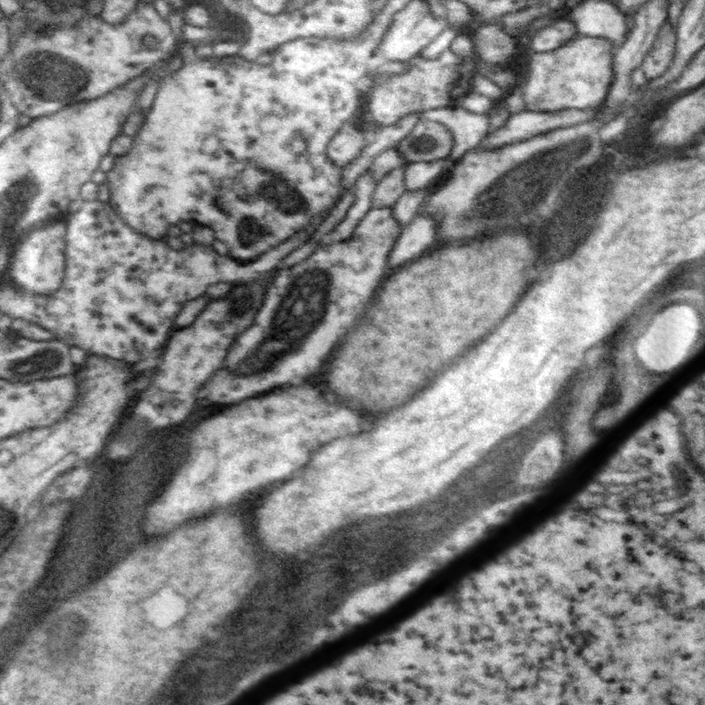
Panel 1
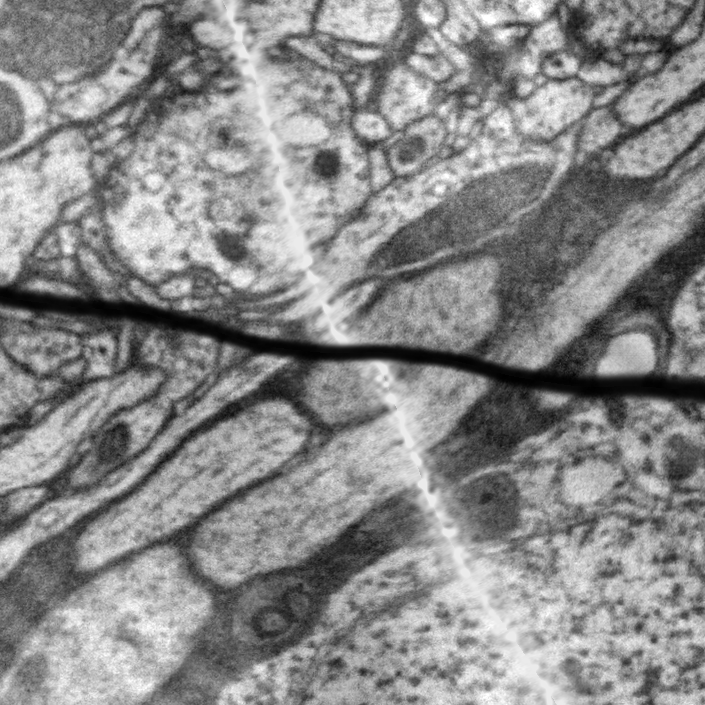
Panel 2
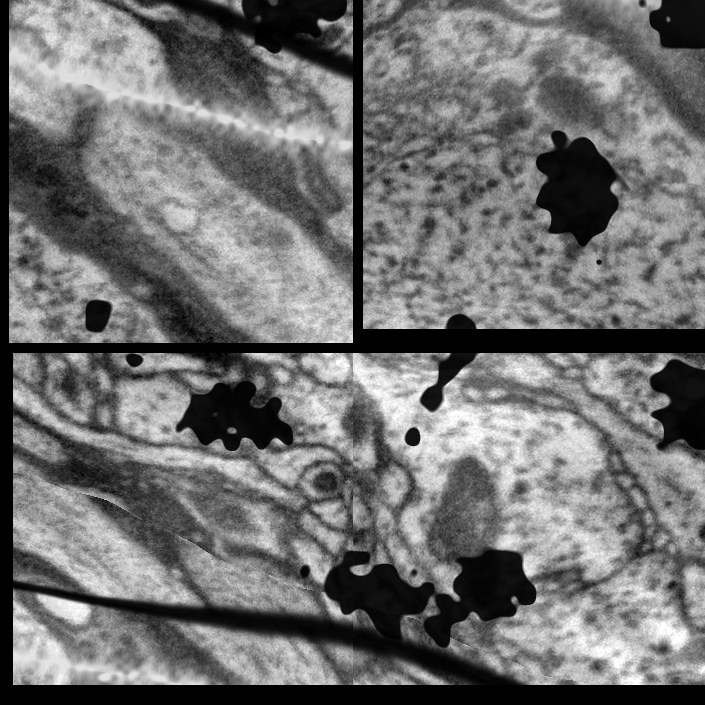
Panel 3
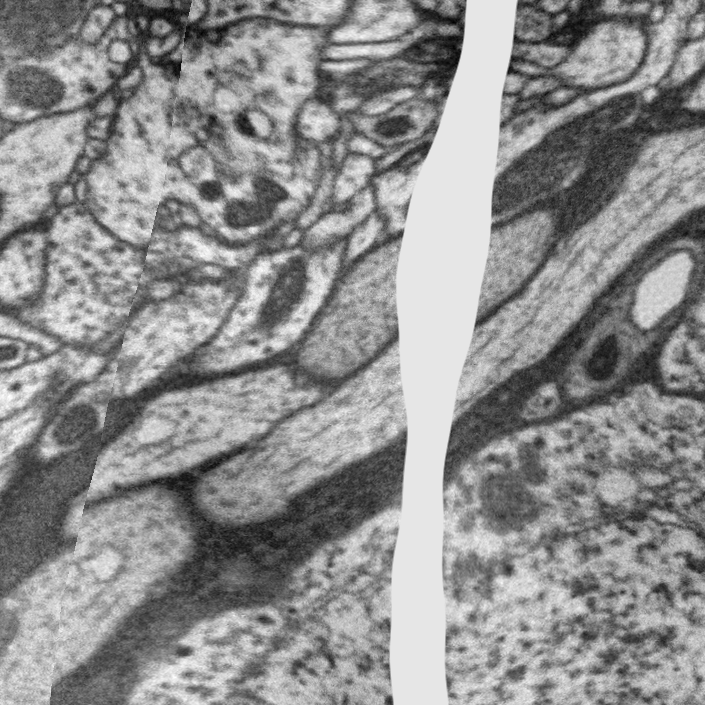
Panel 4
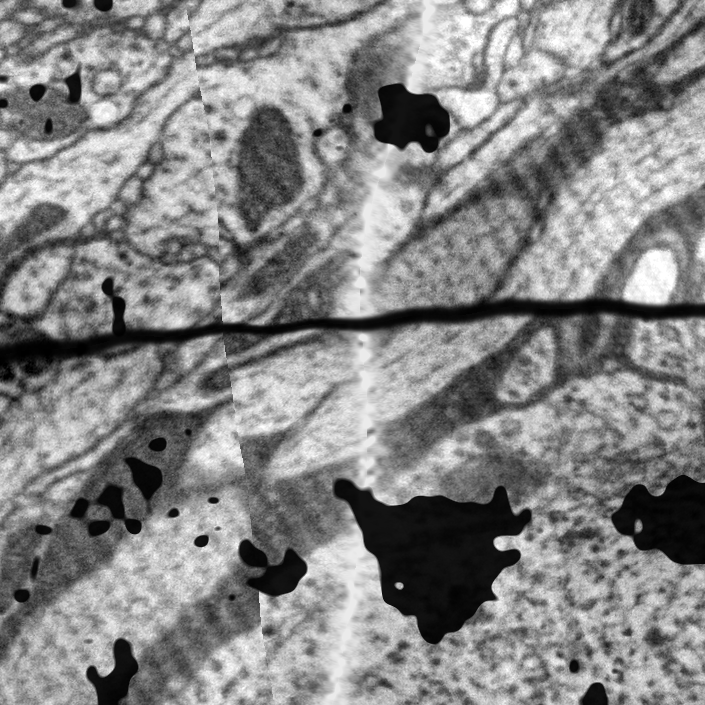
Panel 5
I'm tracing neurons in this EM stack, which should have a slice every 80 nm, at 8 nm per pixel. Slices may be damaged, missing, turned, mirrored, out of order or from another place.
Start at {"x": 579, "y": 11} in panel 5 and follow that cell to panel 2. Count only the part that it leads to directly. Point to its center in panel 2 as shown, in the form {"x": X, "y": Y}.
{"x": 554, "y": 106}

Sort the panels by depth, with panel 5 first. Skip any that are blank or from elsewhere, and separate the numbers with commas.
5, 3, 1, 4, 2

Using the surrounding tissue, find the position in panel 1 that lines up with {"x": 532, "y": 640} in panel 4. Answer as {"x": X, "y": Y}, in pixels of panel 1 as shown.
{"x": 482, "y": 627}

